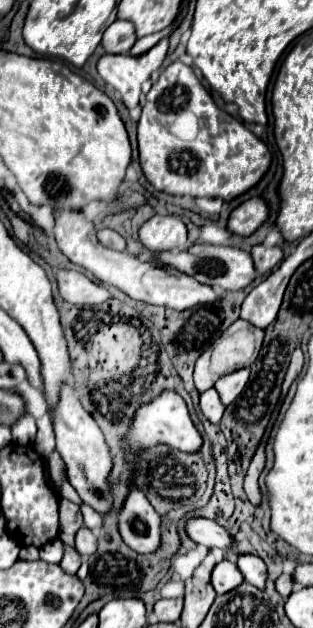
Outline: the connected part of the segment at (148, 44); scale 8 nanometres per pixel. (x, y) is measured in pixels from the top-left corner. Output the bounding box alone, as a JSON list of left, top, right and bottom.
[130,21,174,55]

